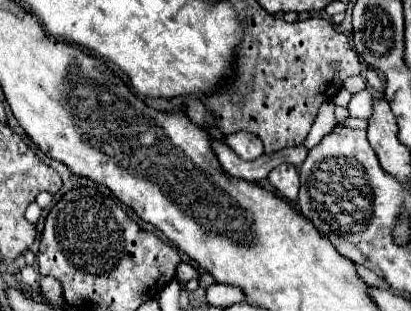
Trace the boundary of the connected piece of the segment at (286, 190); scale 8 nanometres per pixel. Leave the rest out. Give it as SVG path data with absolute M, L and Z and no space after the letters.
M277 166L269 174L269 182L285 200L295 200L299 192L299 174L295 166Z

